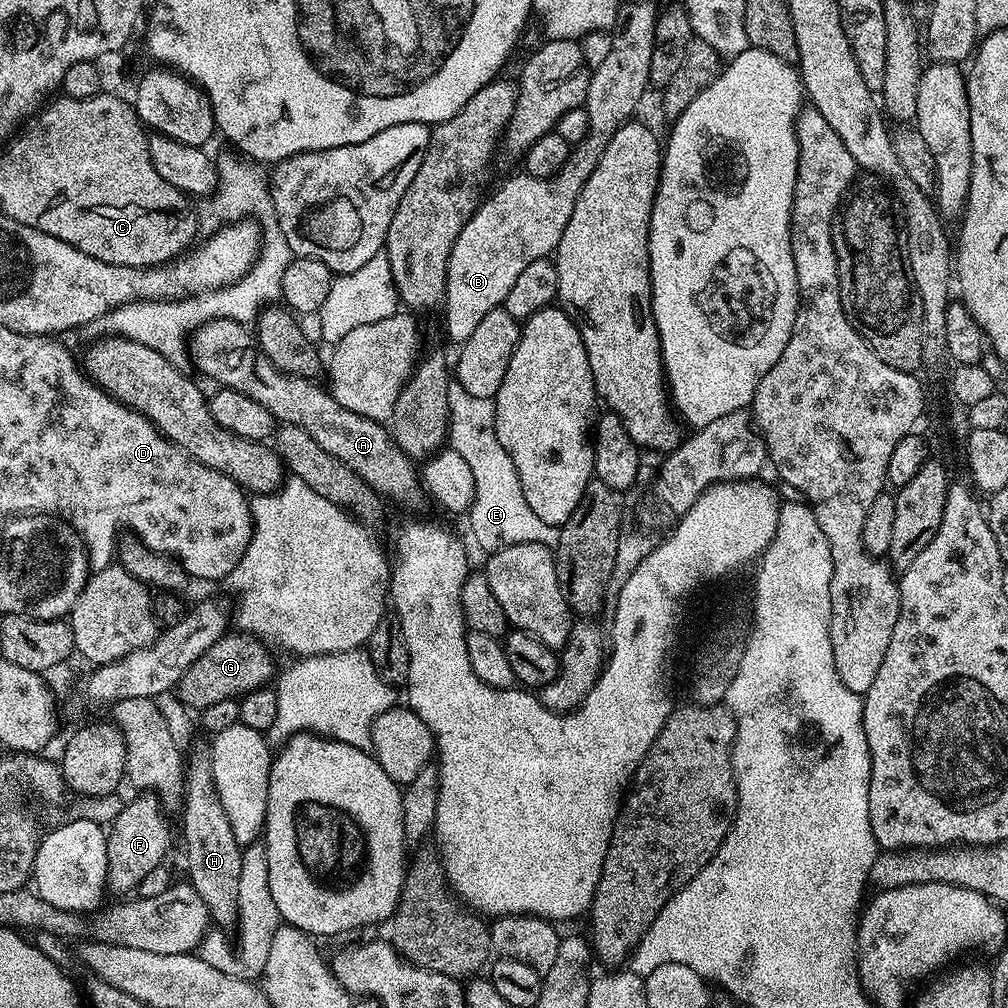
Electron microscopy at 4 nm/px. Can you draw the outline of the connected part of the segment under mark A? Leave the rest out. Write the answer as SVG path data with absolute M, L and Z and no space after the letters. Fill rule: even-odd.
M207 320L201 328L197 328L195 332L191 333L187 351L190 364L192 360L193 366L202 375L217 380L220 388L233 388L246 394L246 398L254 398L254 402L262 402L262 406L266 406L266 410L270 410L270 414L281 425L293 424L306 430L306 434L310 434L310 438L314 438L314 442L318 442L318 446L322 446L322 450L326 450L326 454L334 454L334 458L338 458L346 466L350 466L350 470L354 470L354 474L358 474L358 478L366 481L376 491L377 496L385 501L393 500L396 504L419 502L420 492L422 496L422 480L418 475L417 465L411 456L407 456L396 445L389 429L383 423L341 408L340 403L332 397L331 391L325 390L323 387L320 389L318 385L312 384L316 382L311 379L303 376L291 376L289 372L278 370L278 366L274 366L274 362L270 362L270 358L266 358L266 354L255 347L252 347L253 349L236 348L236 331L238 331L238 325L235 320Z

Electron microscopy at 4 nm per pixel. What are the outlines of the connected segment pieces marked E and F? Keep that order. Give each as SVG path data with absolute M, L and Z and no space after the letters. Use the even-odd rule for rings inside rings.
M452 382L448 385L448 439L451 451L466 458L474 474L474 502L466 513L472 536L484 554L491 554L522 542L538 542L555 549L560 537L559 527L542 522L530 506L526 506L526 494L518 482L514 462L506 454L506 446L498 442L496 433L496 406L492 400L478 398L462 386Z
M136 794L132 801L125 803L120 812L112 819L107 829L108 837L108 882L107 887L116 892L131 893L151 874L155 867L165 863L164 855L172 848L172 828L164 821L164 808L159 796L155 794Z

